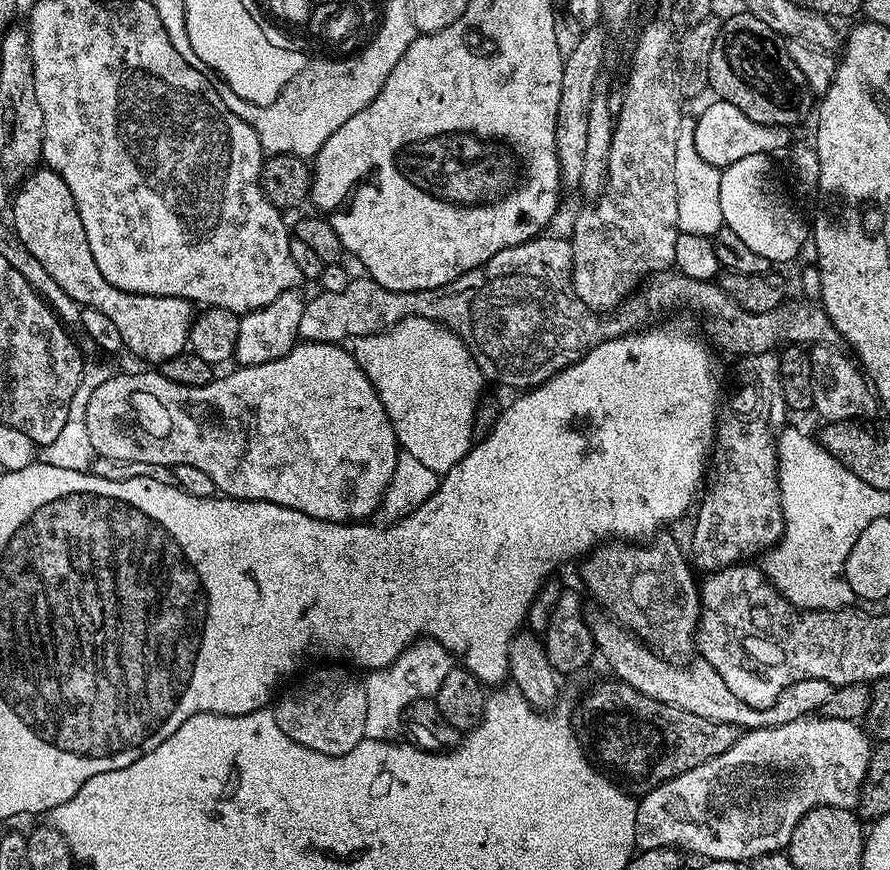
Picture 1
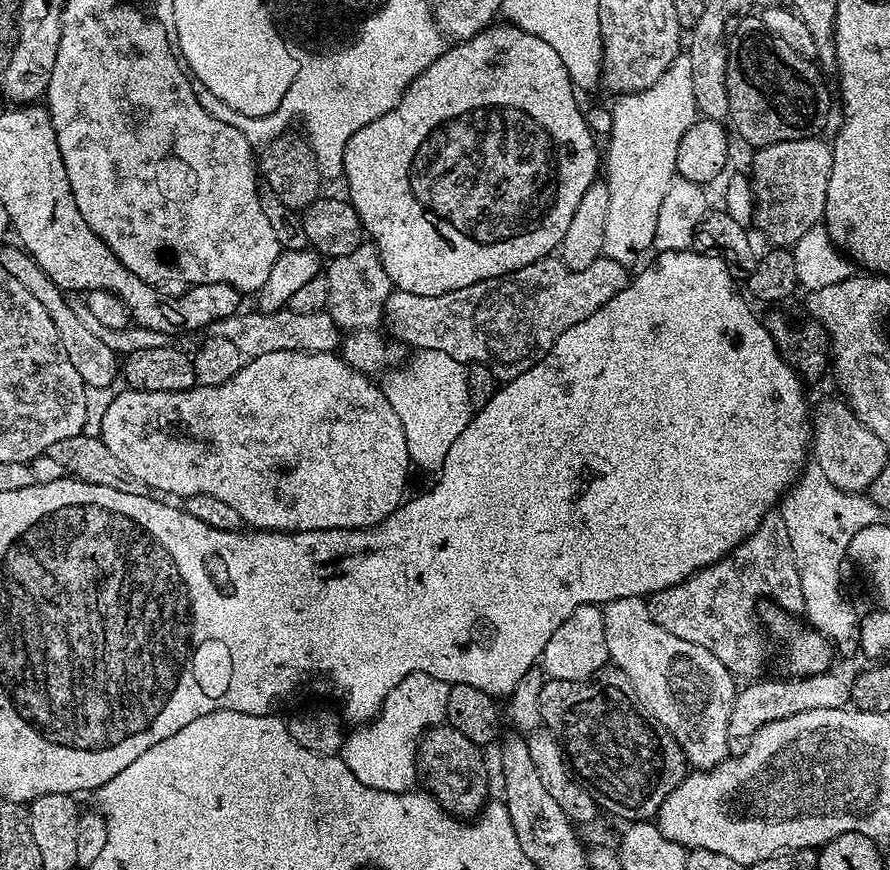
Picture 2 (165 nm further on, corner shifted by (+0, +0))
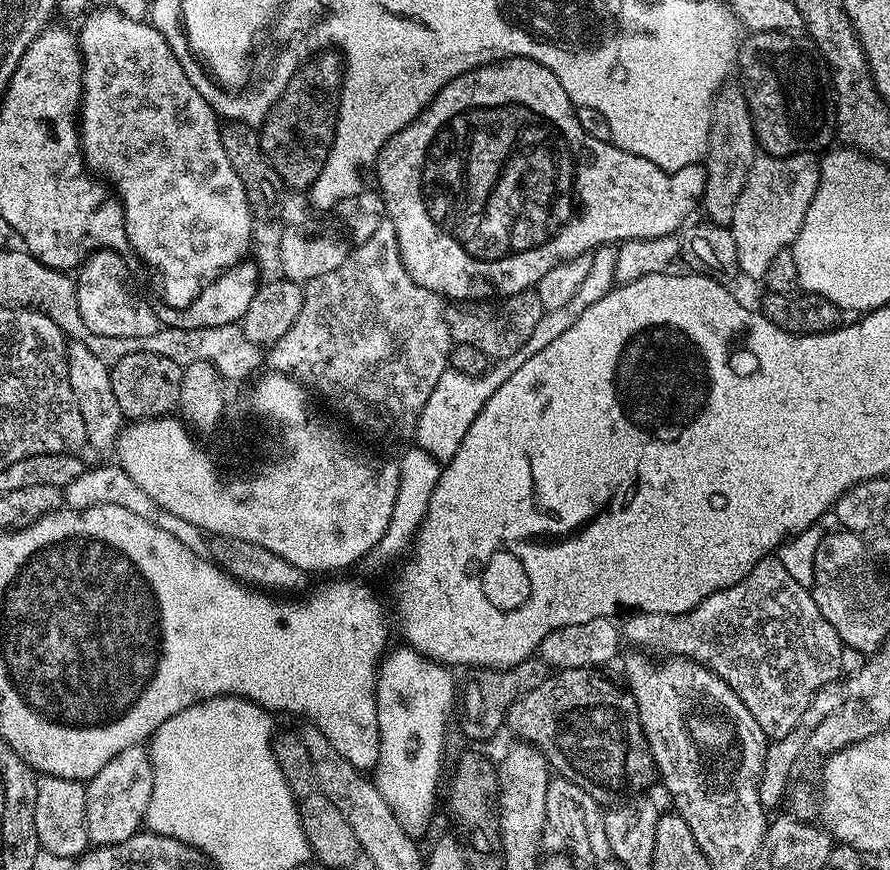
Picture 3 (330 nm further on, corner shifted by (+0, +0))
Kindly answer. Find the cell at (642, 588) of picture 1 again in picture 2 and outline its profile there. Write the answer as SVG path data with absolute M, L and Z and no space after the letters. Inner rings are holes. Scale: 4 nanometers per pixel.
M630 596L611 600L603 605L602 611L606 622L609 661L626 674L637 701L647 710L649 717L680 743L680 749L684 751L684 758L689 765L699 771L708 771L728 759L732 745L729 734L730 716L738 691L732 672L726 670L726 666L722 666L722 662L718 662L710 650L677 638L675 634L670 634L670 630L662 630L662 626L650 618L647 599Z

